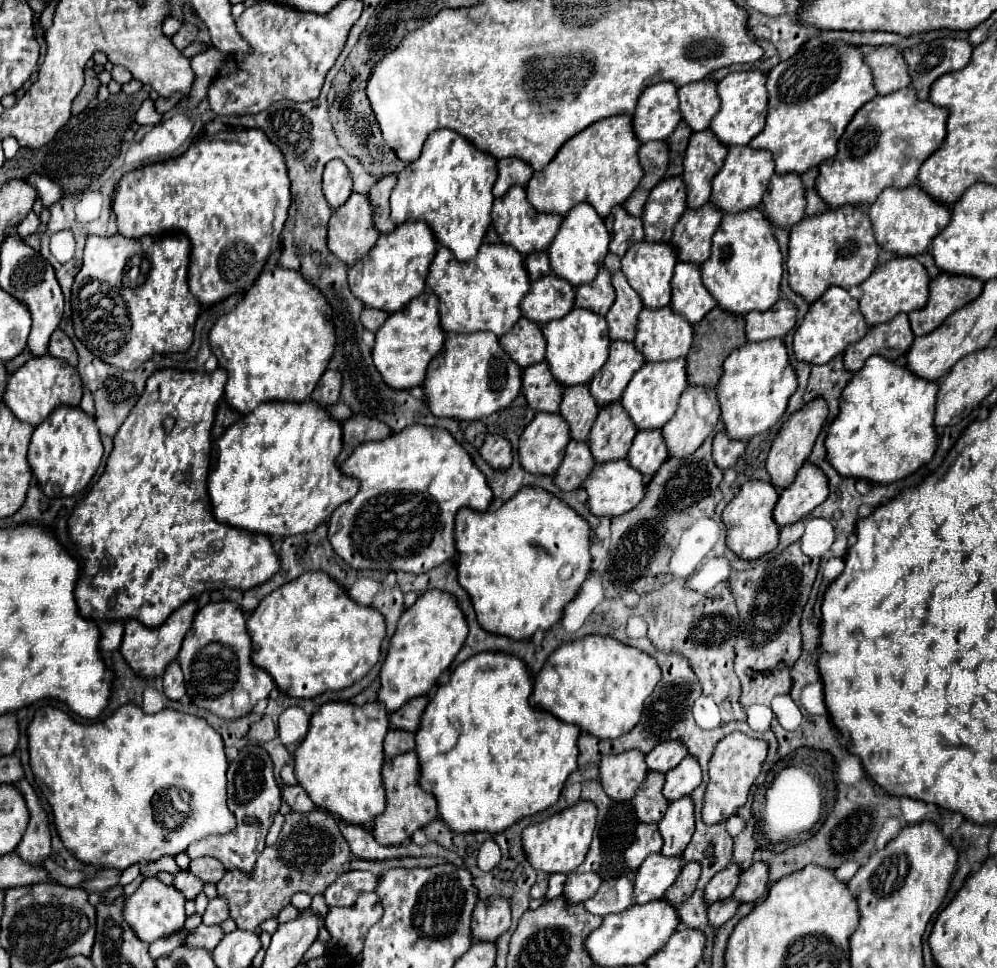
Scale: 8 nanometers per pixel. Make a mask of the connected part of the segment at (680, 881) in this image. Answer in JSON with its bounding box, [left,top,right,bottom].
[665,863,701,907]

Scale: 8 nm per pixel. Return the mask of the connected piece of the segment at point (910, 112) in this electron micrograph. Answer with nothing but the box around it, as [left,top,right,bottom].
[817,87,949,207]

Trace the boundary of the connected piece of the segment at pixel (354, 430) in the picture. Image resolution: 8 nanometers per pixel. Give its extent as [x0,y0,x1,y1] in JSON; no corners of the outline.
[337,415,391,465]

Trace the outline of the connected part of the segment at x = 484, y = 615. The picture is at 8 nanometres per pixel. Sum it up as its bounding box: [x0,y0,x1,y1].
[455,487,593,639]

